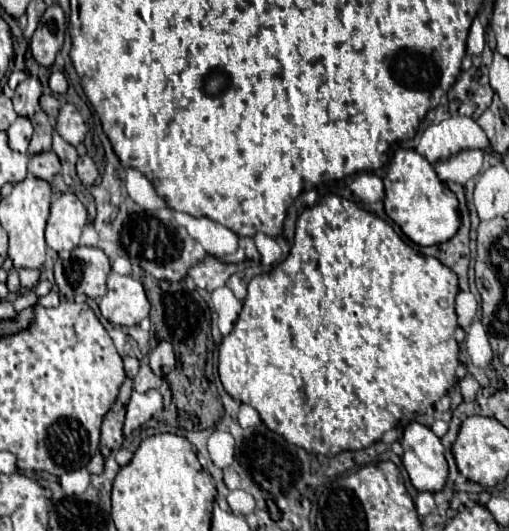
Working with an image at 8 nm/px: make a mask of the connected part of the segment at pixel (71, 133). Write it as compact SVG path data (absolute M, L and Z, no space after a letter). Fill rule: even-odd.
M71 103L61 107L55 127L57 127L57 133L73 147L85 139L85 121L83 121L81 113L75 109L75 105L71 105Z

